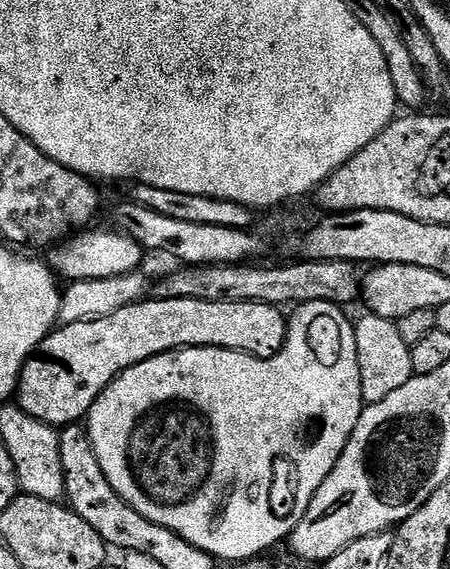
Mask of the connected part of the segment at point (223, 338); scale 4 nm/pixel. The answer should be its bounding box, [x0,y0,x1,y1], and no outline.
[17,298,288,426]

